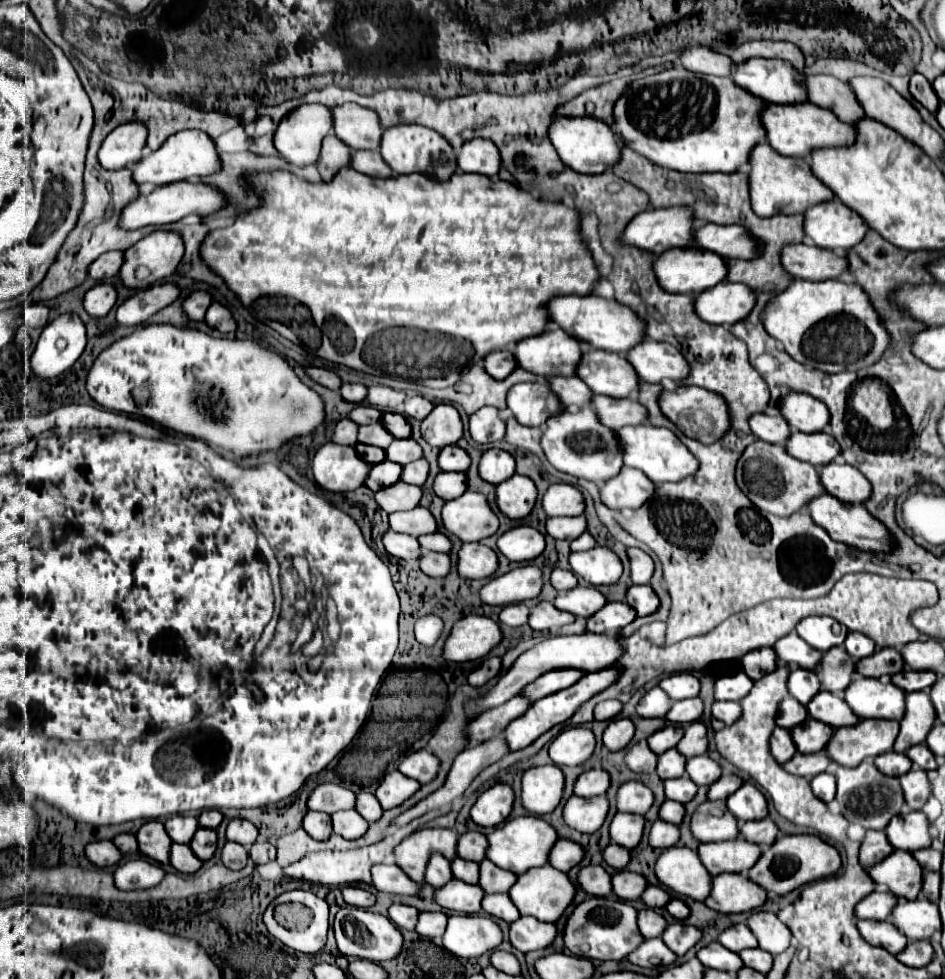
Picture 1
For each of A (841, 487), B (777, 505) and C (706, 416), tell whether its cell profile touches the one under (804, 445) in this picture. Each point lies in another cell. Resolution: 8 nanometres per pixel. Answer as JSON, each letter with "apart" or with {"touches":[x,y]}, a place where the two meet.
{"A":{"touches":[829,463]},"B":{"touches":[799,459]},"C":"apart"}

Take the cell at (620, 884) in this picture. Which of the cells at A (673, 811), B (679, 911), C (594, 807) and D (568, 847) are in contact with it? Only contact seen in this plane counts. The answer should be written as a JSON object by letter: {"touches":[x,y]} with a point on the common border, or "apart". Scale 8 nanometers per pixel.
{"A":"apart","B":"apart","C":"apart","D":"apart"}

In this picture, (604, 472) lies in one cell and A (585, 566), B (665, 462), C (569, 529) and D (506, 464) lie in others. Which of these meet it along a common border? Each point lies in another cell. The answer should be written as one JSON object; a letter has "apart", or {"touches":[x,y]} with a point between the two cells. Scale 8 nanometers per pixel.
{"A":"apart","B":{"touches":[621,448]},"C":"apart","D":"apart"}

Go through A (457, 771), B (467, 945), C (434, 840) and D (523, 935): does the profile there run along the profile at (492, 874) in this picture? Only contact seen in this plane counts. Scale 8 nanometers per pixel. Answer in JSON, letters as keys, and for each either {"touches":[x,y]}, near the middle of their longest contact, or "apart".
{"A":"apart","B":"apart","C":"apart","D":"apart"}

